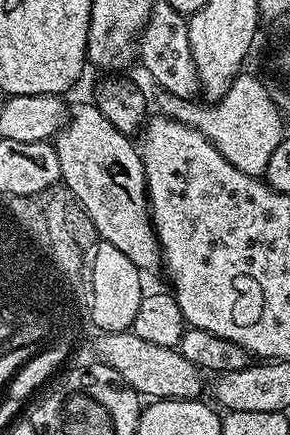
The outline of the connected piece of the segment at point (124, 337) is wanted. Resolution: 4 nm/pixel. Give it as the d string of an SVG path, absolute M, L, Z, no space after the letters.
M134 330L111 331L98 336L100 358L113 368L140 396L160 399L199 399L203 391L204 372L197 364L187 360L173 347L153 345L153 341L141 341Z

